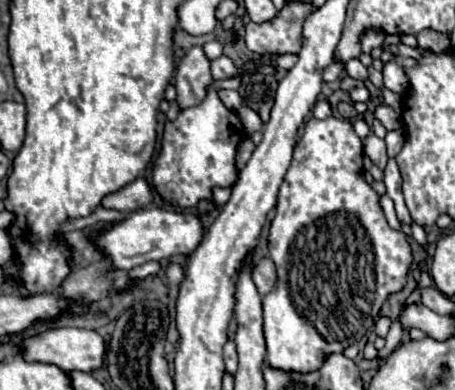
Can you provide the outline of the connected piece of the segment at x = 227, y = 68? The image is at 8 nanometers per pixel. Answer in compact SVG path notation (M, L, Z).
M221 56L217 60L211 62L211 72L213 72L213 78L215 80L225 80L225 78L231 78L237 74L237 68L235 64L231 62L231 58L227 56Z

